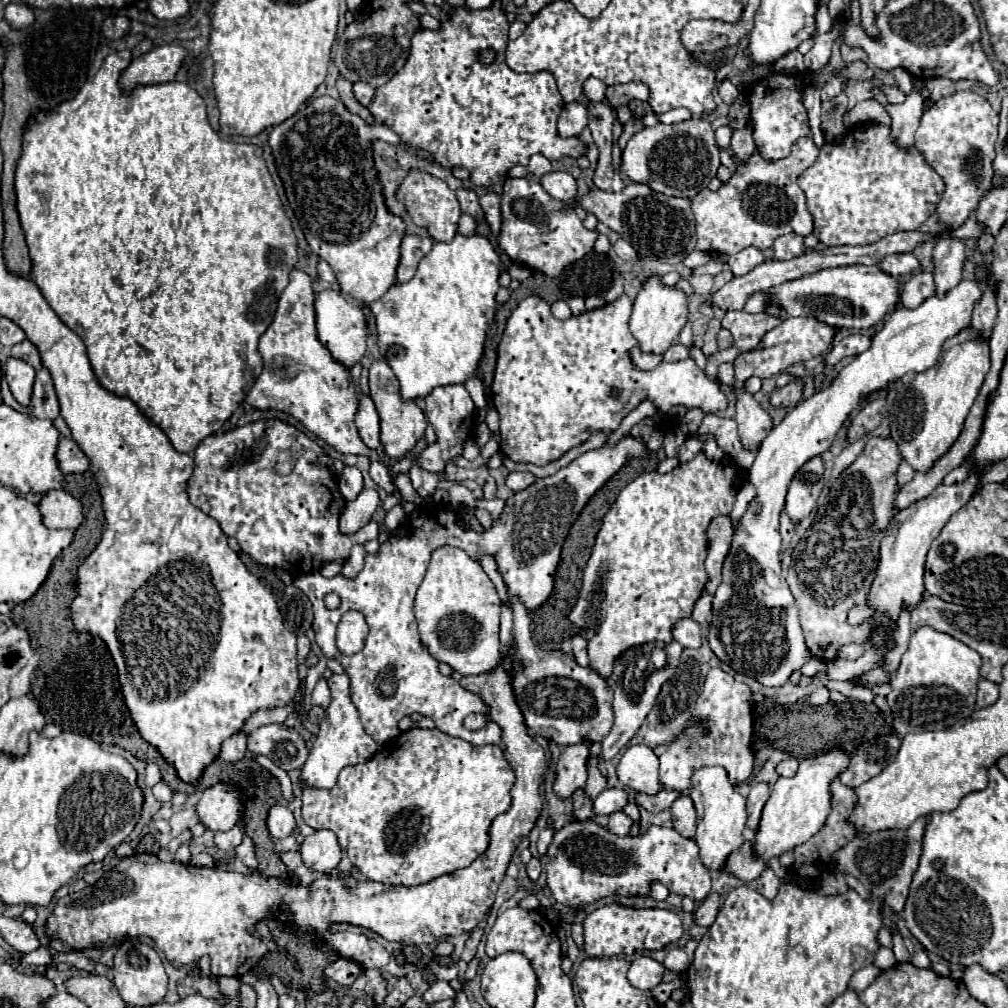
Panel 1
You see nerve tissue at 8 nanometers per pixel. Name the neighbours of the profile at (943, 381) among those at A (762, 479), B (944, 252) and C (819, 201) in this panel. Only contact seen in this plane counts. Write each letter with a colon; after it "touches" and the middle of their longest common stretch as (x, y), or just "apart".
A: touches (940, 351)
B: apart
C: apart

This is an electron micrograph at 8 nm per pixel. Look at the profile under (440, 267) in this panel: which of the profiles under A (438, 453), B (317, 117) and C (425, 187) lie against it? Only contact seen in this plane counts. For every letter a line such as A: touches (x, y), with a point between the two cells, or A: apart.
A: touches (442, 385)
B: touches (381, 295)
C: touches (446, 241)

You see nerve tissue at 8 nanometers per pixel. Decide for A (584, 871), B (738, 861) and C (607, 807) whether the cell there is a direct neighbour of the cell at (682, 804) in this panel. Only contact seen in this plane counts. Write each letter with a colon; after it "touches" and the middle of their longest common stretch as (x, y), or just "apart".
A: touches (679, 832)
B: apart
C: apart

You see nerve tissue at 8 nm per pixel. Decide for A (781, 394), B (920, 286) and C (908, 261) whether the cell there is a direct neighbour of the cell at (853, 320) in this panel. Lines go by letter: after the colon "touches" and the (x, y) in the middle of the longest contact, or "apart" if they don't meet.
A: apart
B: touches (900, 295)
C: touches (886, 272)

